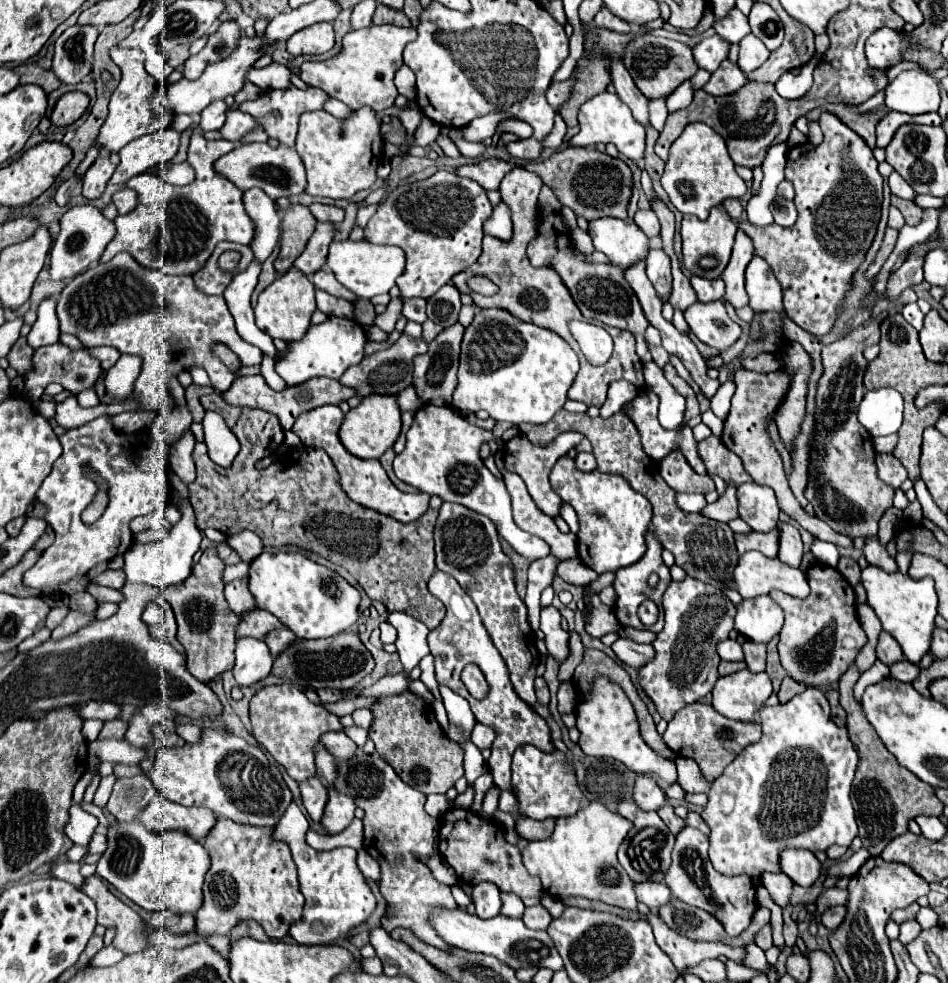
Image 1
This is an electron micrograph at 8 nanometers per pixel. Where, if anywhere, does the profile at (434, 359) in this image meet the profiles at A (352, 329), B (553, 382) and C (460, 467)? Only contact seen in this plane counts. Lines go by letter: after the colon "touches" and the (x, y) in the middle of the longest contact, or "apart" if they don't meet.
A: apart
B: touches (458, 367)
C: touches (437, 405)

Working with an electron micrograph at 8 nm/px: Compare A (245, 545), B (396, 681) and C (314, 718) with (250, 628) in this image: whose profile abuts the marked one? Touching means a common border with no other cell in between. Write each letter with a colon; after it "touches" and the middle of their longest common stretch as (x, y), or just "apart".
A: apart
B: apart
C: apart

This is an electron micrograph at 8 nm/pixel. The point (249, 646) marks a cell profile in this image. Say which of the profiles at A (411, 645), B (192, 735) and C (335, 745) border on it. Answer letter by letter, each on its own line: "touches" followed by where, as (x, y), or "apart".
A: apart
B: apart
C: apart

